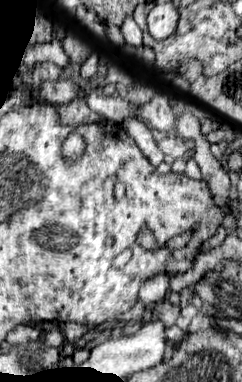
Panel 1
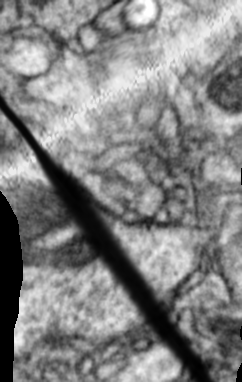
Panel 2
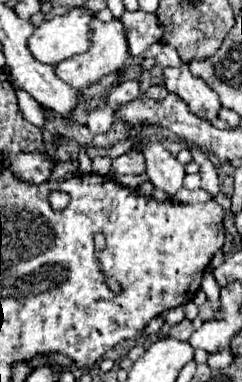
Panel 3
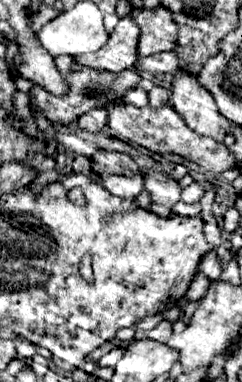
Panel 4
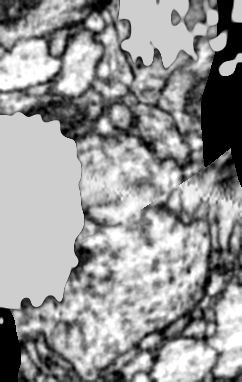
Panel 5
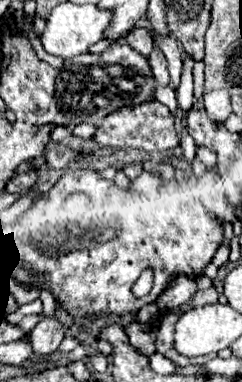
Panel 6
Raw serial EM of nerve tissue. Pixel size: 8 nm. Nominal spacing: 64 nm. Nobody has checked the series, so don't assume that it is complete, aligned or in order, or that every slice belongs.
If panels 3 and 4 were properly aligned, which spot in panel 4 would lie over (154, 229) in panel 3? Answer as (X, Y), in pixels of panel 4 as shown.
(144, 239)

